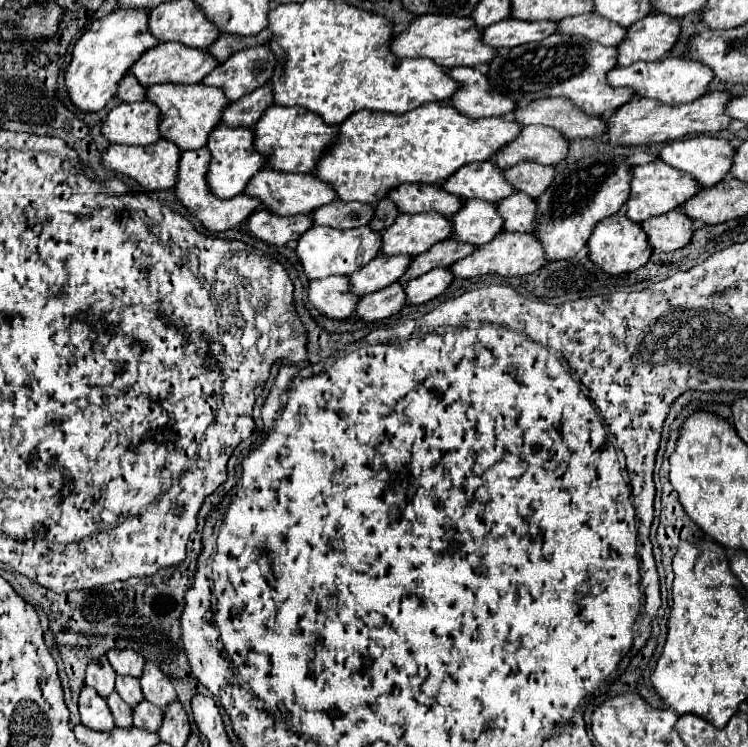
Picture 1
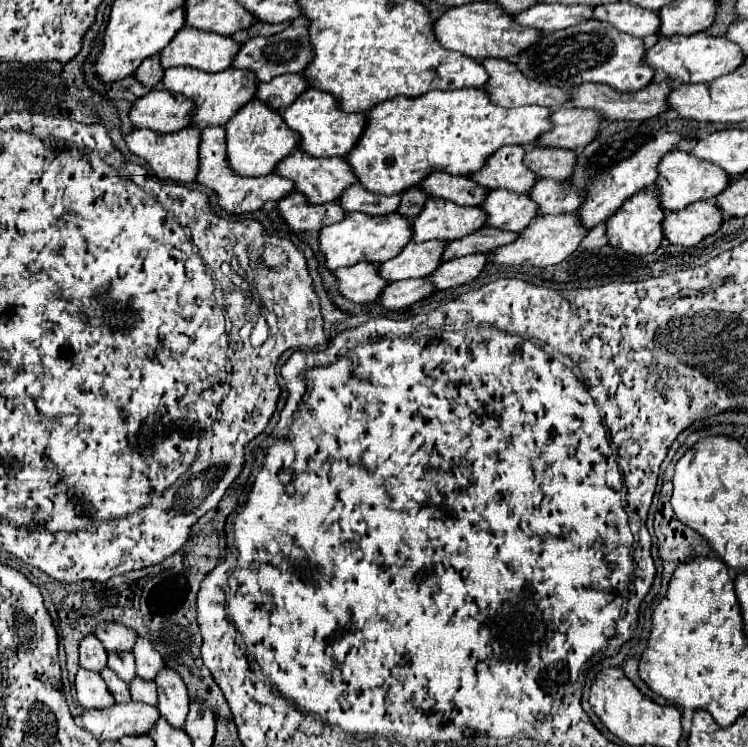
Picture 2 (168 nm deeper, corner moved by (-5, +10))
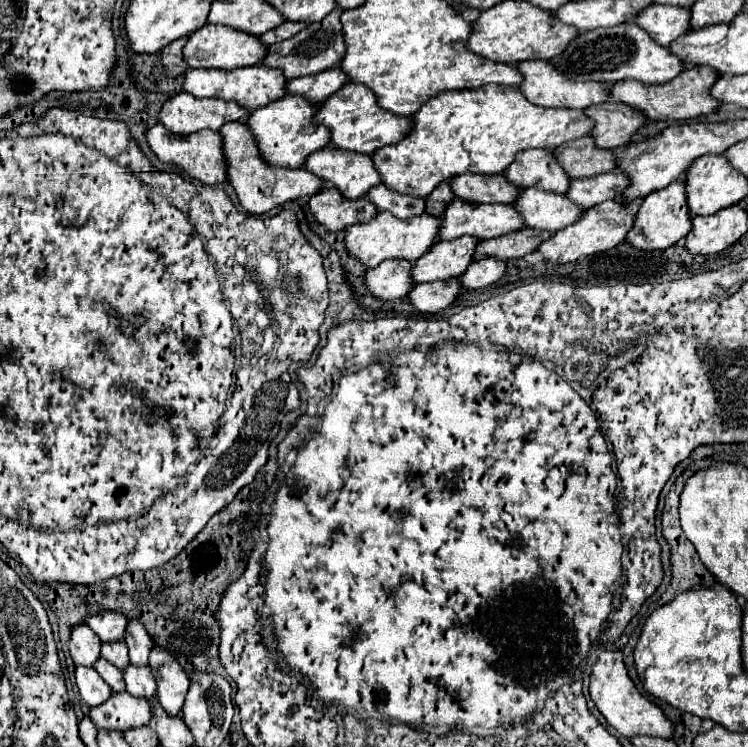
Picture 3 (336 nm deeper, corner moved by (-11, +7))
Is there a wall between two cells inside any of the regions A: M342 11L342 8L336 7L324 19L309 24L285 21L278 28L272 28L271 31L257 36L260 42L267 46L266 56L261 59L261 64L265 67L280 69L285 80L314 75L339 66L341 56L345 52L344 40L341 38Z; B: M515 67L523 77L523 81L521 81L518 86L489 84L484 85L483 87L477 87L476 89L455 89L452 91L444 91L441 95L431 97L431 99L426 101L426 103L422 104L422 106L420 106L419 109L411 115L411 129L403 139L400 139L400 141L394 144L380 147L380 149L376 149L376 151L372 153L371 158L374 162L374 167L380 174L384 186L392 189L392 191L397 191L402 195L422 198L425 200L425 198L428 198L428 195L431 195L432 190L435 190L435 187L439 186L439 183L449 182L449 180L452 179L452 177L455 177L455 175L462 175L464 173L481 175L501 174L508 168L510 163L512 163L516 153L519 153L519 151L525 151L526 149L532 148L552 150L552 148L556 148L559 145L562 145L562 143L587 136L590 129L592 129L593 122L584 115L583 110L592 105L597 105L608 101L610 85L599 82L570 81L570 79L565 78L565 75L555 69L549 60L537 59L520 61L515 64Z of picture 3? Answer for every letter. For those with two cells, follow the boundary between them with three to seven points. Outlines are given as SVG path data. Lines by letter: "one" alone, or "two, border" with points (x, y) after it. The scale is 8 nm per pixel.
A: two, border (307, 24), (296, 34), (267, 46)
B: two, border (517, 86), (521, 94), (529, 102), (536, 105), (582, 110)

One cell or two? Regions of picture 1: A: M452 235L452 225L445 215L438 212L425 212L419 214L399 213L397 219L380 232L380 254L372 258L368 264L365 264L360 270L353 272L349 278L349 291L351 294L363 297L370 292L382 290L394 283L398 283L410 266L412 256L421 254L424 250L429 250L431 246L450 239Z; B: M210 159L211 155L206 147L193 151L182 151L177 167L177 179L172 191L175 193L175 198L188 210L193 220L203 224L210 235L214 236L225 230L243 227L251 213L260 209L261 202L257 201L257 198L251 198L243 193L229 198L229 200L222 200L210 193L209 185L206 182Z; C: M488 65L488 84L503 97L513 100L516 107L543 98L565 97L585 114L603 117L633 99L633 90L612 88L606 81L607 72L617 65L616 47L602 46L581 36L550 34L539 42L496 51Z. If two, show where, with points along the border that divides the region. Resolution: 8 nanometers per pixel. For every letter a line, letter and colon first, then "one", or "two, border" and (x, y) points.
A: two, border (380, 254), (383, 253), (390, 256), (394, 253), (401, 253), (411, 257)
B: one
C: one

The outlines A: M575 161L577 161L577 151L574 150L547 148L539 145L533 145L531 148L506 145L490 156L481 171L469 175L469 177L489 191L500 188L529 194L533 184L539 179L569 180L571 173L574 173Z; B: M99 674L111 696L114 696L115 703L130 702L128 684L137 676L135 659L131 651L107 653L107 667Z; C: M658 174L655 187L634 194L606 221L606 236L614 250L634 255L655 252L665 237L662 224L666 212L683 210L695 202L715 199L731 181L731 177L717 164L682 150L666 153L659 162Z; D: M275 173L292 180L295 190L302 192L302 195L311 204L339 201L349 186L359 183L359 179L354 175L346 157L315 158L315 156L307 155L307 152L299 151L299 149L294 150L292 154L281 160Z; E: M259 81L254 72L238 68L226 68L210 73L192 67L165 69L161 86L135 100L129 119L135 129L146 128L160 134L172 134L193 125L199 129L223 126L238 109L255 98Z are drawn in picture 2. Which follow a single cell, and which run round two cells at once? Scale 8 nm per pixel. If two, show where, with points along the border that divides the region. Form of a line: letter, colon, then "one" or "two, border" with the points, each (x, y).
A: two, border (527, 148), (523, 163), (539, 178)
B: two, border (107, 667), (118, 676), (128, 683)
C: two, border (655, 186), (658, 190), (661, 207), (665, 212)
D: one
E: two, border (161, 86), (169, 91), (185, 95), (193, 103), (192, 124)

